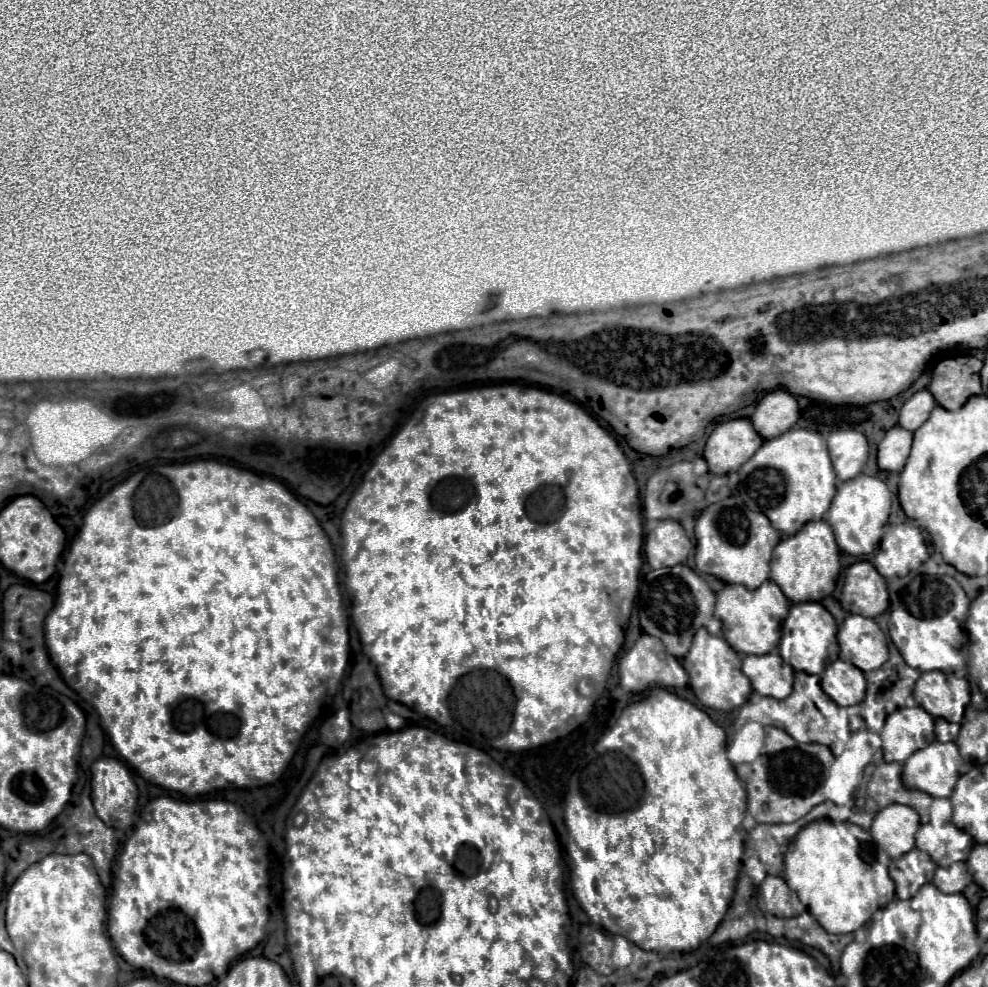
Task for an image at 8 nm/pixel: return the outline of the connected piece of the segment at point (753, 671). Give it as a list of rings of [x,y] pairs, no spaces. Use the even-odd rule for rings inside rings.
[[[779,653],[747,655],[741,669],[749,677],[753,691],[757,691],[759,695],[785,699],[791,693],[795,671],[791,669],[791,665],[785,665]]]

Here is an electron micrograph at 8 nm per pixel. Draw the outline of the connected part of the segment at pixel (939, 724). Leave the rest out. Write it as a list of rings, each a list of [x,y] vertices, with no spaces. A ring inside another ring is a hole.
[[[935,719],[935,733],[939,741],[955,741],[960,730],[960,724],[943,721],[943,719]]]

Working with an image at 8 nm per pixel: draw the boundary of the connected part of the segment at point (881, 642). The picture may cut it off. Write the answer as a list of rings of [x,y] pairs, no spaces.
[[[849,615],[839,627],[837,641],[841,661],[859,667],[861,671],[879,669],[887,659],[887,637],[873,619]]]

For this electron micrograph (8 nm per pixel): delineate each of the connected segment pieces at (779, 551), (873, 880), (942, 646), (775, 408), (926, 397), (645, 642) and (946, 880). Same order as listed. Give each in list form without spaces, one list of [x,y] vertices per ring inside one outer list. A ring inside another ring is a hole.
[[[811,521],[803,525],[799,533],[781,539],[781,543],[775,547],[771,559],[771,581],[775,581],[793,603],[821,601],[835,589],[835,581],[841,569],[839,557],[841,551],[835,543],[831,527],[825,521]]]
[[[821,819],[805,825],[787,847],[783,879],[827,933],[853,933],[895,897],[887,867],[889,857],[883,849],[879,853],[869,831]]]
[[[897,607],[891,611],[889,619],[889,635],[907,665],[919,671],[933,671],[939,669],[943,673],[953,673],[961,667],[965,667],[965,657],[963,657],[963,627],[957,617],[951,613],[945,613],[941,617],[931,617],[931,619],[917,619],[913,617],[905,607]]]
[[[785,389],[767,393],[755,407],[751,423],[763,439],[779,437],[789,431],[799,419],[799,405],[795,397]]]
[[[921,389],[921,391],[913,393],[905,401],[905,405],[901,407],[899,425],[903,429],[909,429],[909,431],[919,429],[929,419],[929,415],[931,415],[935,405],[937,405],[937,401],[935,401],[935,397],[927,389]]]
[[[643,633],[635,645],[619,659],[619,679],[621,679],[621,687],[625,691],[633,691],[639,693],[647,687],[683,687],[687,683],[687,673],[683,669],[683,665],[679,663],[679,659],[671,657],[663,643],[657,637],[651,637],[647,633]]]
[[[963,861],[949,867],[937,867],[933,877],[933,885],[941,893],[961,893],[971,881],[971,873],[967,871],[967,865]]]

